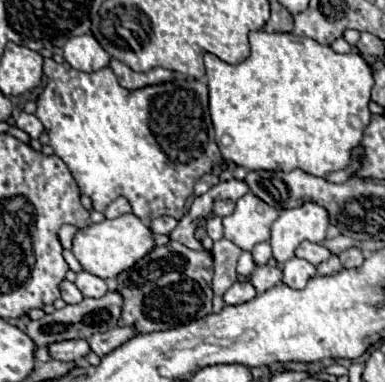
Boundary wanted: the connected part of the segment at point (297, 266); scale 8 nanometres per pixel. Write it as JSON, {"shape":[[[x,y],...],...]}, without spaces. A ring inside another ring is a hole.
{"shape":[[[291,258],[283,268],[283,282],[289,288],[305,288],[305,284],[317,274],[317,268],[301,258]]]}

